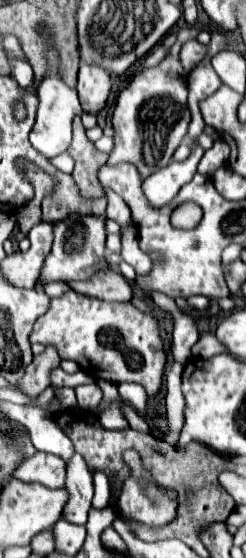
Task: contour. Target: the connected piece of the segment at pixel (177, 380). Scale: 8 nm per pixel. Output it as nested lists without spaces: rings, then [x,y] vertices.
[[[174,361],[168,365],[166,375],[165,404],[168,409],[168,425],[172,431],[172,439],[166,439],[168,443],[178,443],[178,433],[182,427],[182,411],[184,411],[184,396],[181,390],[183,366]]]

